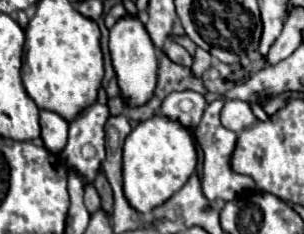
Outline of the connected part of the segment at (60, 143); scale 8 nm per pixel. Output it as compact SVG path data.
M41 110L41 140L51 154L59 154L67 144L67 122L49 110Z

